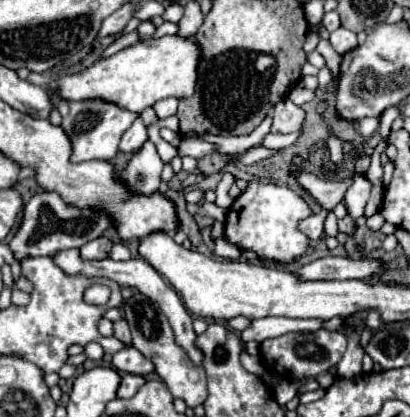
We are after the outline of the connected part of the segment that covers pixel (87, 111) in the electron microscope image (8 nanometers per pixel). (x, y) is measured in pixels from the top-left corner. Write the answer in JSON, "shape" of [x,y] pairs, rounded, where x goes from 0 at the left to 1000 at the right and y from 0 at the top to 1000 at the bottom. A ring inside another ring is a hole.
{"shape":[[[232,235],[232,240],[193,240],[193,245],[149,240],[139,259],[144,259],[144,273],[154,283],[149,302],[173,326],[173,341],[178,341],[178,374],[173,374],[173,384],[183,384],[183,388],[202,388],[202,384],[271,384],[271,379],[280,379],[295,321],[339,278],[334,269],[305,264],[305,259],[295,259],[295,254],[276,249],[276,245],[241,240],[241,235]]]}

